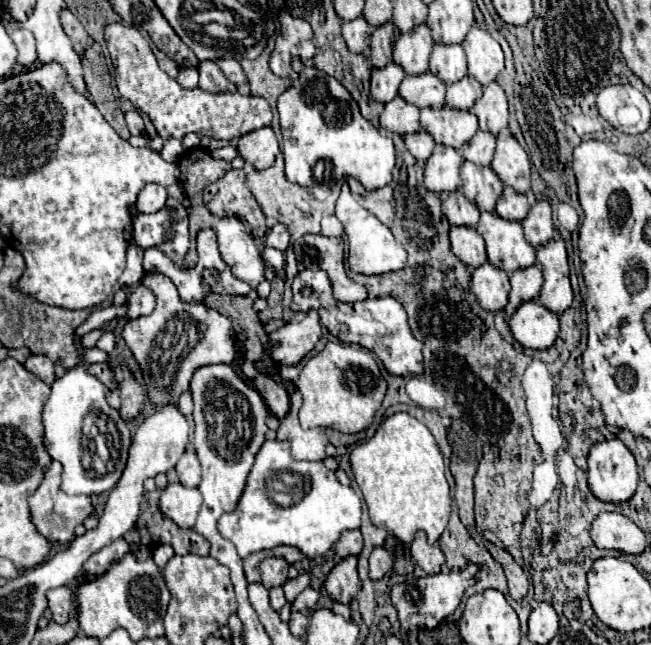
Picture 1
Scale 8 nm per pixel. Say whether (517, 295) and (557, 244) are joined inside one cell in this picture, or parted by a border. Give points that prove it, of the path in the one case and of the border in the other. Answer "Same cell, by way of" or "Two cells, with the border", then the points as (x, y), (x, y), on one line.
Two cells, with the border (537, 300), (542, 285), (544, 284), (544, 276), (541, 270), (541, 266), (538, 264)

